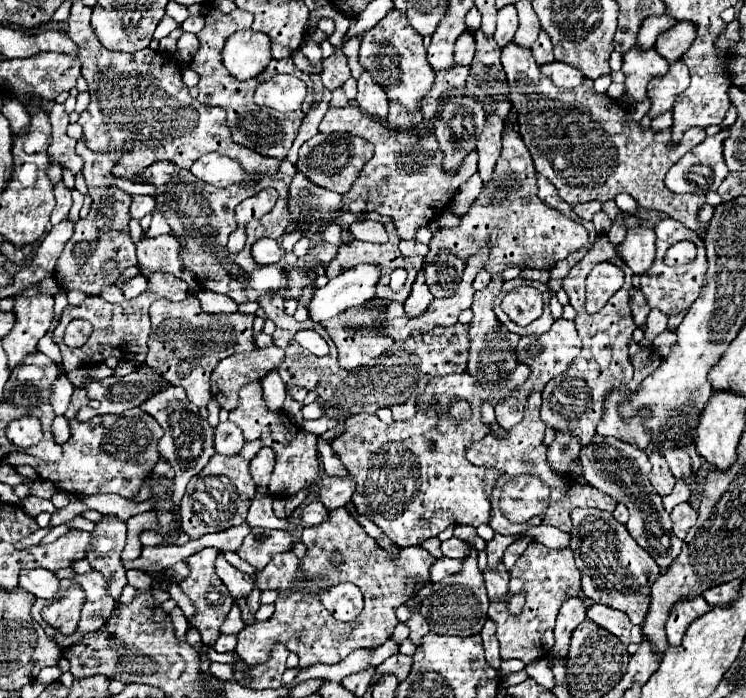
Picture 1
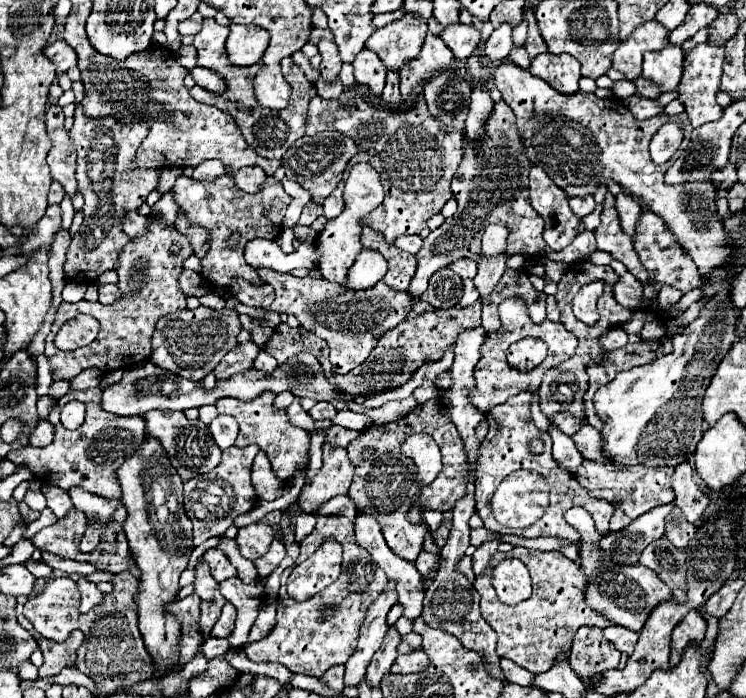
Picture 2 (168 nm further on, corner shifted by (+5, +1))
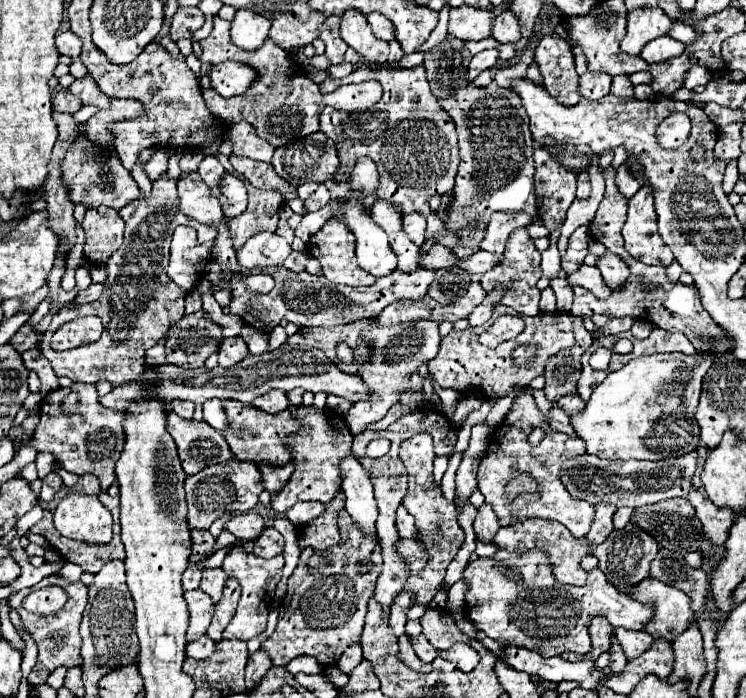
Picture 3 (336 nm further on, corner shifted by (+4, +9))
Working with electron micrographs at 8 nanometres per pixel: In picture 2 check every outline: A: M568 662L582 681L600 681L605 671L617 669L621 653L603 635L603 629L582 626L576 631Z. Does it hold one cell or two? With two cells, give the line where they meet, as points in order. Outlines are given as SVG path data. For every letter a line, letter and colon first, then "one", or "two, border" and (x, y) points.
A: one

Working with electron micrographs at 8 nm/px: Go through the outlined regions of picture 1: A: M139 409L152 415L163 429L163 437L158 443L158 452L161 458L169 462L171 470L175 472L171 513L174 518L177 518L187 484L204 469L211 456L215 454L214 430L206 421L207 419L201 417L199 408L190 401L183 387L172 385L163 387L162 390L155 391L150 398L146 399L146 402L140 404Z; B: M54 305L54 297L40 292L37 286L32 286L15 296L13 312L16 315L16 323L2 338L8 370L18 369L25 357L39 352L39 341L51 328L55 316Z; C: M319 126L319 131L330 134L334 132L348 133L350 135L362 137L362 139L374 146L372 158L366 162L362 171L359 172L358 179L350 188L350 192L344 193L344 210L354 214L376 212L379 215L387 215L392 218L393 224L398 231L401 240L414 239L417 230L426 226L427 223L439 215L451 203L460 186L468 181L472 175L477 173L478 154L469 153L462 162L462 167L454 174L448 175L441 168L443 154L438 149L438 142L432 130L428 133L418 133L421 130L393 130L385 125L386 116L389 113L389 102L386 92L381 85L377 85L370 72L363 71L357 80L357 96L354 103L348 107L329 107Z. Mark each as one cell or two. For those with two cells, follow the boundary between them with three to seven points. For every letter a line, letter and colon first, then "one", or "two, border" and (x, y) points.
A: one
B: one
C: two, border (354, 102), (364, 112), (384, 122)

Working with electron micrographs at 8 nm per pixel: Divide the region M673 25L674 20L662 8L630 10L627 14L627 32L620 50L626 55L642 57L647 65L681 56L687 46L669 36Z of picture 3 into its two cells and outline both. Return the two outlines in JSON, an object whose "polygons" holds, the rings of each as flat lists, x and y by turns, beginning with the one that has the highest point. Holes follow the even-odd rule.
{"polygons":[[[638,8,627,14,627,32,620,44,620,50,626,55,639,57,648,42,668,36,673,29,671,20,662,8]],[[669,35,662,36,648,42,639,57,642,57,642,61,646,61,647,65,659,64,659,62,667,62,671,58,681,56,685,48,687,46,679,40]]]}

